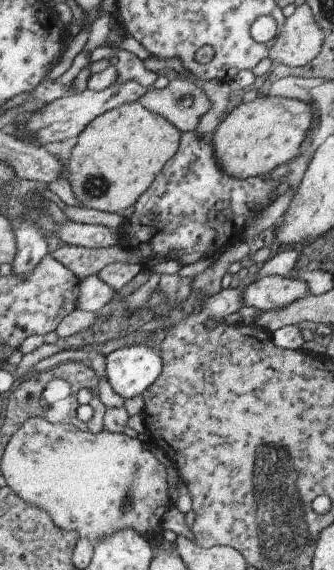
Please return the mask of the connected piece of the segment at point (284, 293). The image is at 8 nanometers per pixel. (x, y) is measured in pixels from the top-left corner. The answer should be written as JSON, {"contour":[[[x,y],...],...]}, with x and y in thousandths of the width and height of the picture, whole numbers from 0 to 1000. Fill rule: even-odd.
{"contour":[[[841,482],[763,488],[728,512],[734,537],[757,537],[787,549],[844,542],[928,516],[913,493]]]}

